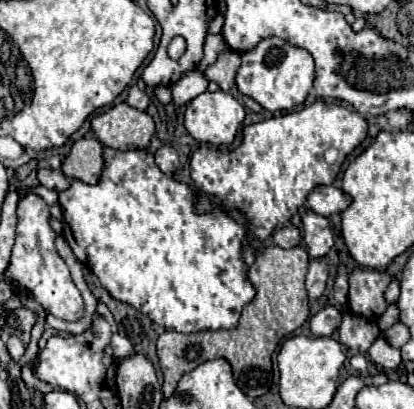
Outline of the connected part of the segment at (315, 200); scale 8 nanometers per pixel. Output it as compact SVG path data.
M326 185L326 187L316 187L310 195L308 195L308 205L312 211L316 211L318 215L332 215L332 213L340 213L350 205L350 195L346 195L342 189L334 187L334 185Z

